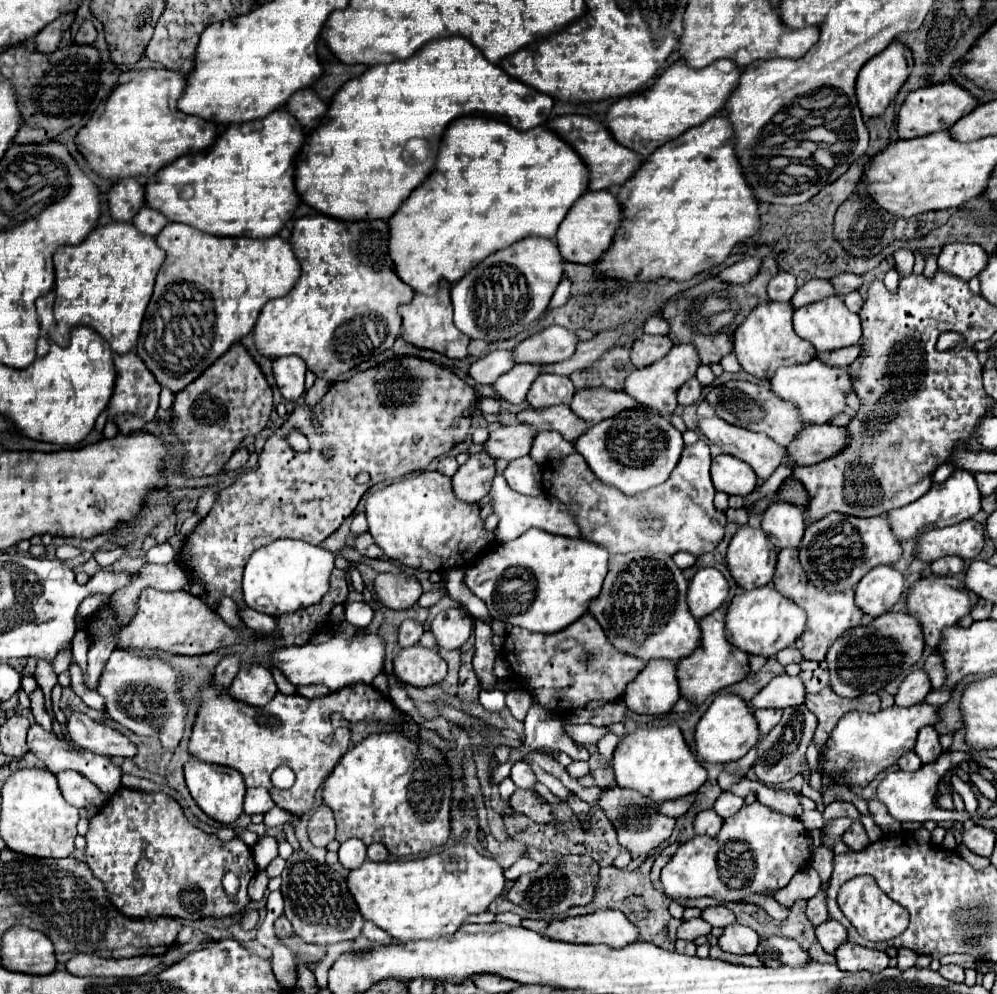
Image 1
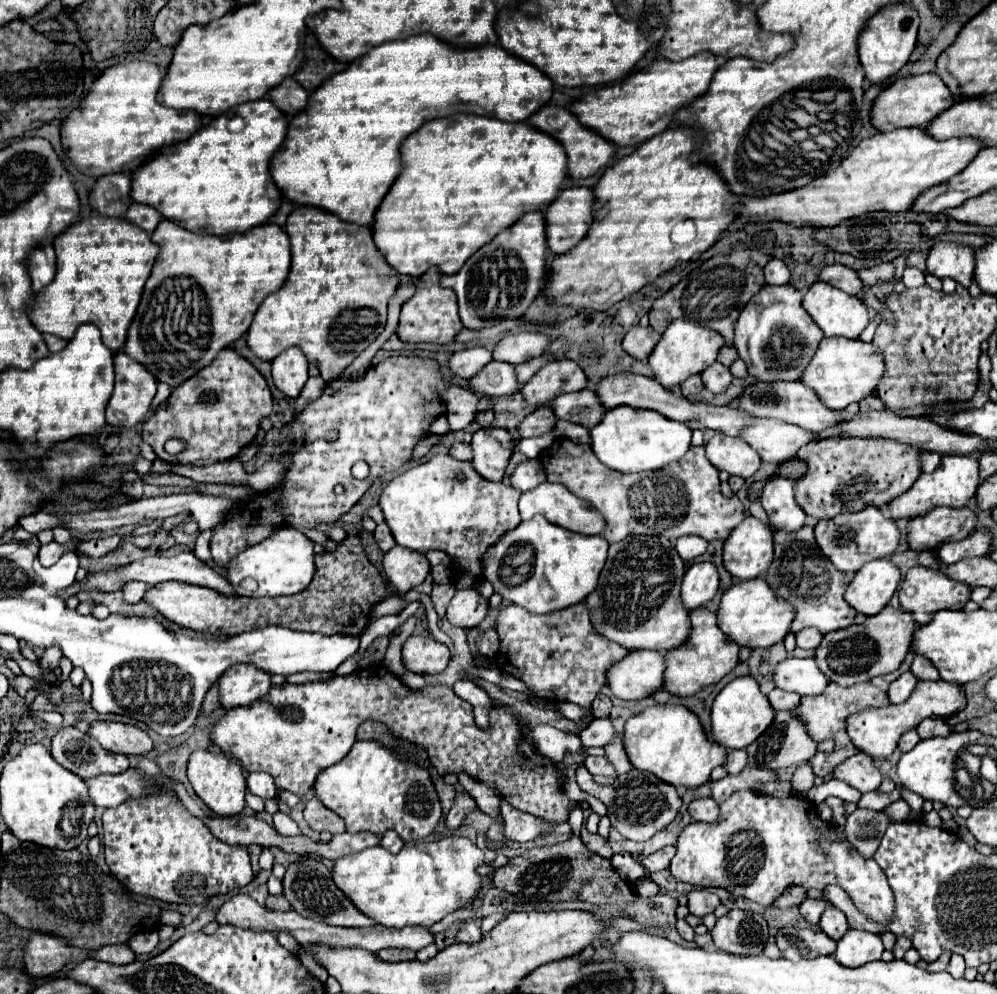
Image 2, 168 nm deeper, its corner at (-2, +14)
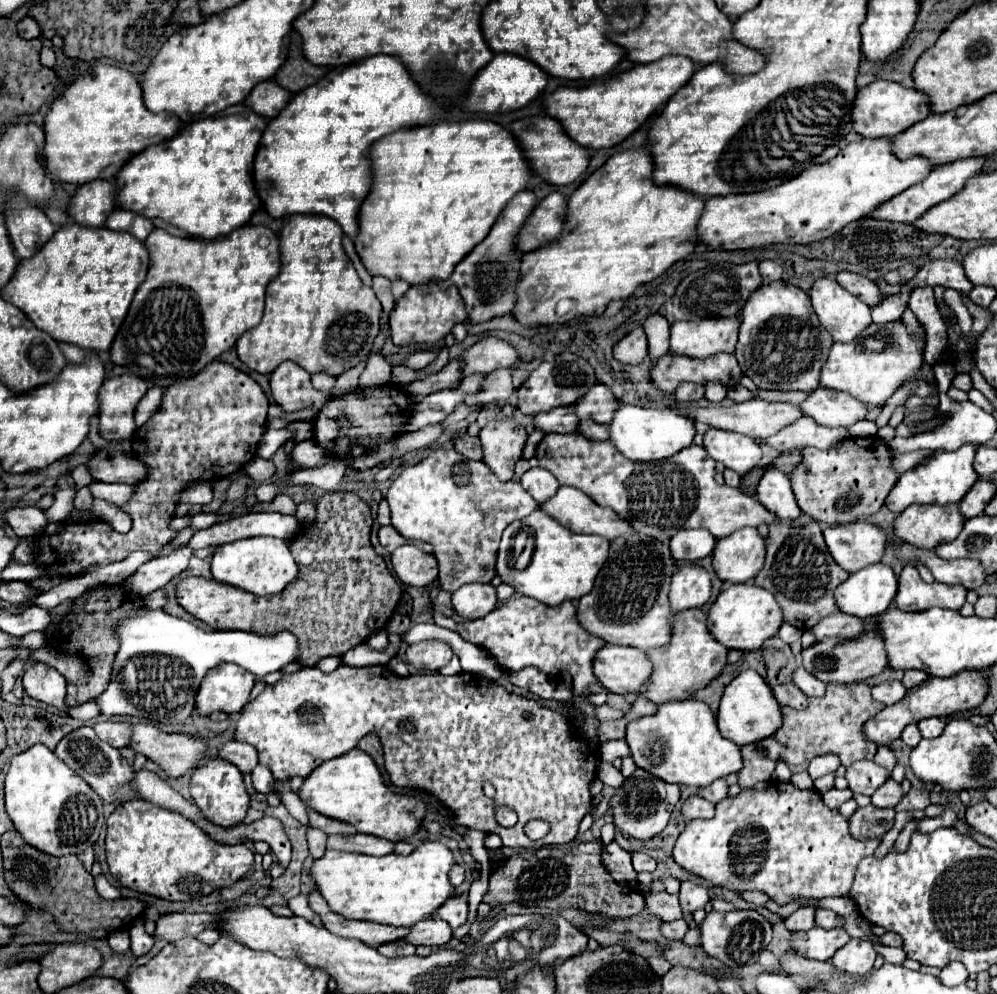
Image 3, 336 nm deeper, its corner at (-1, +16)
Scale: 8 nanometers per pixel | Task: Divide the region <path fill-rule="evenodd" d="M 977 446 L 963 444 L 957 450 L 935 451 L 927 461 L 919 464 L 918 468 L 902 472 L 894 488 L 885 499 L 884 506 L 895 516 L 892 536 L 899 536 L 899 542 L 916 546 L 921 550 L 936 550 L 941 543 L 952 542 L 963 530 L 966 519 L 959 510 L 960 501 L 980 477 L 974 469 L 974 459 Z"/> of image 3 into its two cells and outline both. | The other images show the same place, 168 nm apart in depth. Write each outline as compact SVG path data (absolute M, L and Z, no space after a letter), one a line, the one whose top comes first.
M963 444L957 450L935 451L918 468L902 472L894 488L885 499L884 506L894 516L912 505L950 505L960 503L980 477L974 469L977 446Z
M912 505L895 516L892 536L895 532L901 543L935 551L941 543L955 540L963 530L966 519L959 505Z

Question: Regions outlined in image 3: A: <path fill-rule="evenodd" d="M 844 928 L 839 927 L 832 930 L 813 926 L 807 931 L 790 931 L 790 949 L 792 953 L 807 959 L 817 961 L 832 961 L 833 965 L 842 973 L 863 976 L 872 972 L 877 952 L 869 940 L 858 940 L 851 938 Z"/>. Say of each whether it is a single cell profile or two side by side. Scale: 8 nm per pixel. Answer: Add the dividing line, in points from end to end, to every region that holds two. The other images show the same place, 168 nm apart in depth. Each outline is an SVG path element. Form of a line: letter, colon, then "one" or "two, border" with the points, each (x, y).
A: two, border (851, 939), (839, 949), (830, 960)

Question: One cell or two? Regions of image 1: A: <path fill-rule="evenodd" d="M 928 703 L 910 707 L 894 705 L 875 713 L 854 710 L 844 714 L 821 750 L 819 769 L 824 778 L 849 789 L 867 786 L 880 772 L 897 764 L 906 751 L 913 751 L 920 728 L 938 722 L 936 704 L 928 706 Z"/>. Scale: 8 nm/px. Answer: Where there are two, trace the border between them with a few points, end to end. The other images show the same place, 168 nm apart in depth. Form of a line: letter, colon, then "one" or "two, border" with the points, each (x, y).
A: one

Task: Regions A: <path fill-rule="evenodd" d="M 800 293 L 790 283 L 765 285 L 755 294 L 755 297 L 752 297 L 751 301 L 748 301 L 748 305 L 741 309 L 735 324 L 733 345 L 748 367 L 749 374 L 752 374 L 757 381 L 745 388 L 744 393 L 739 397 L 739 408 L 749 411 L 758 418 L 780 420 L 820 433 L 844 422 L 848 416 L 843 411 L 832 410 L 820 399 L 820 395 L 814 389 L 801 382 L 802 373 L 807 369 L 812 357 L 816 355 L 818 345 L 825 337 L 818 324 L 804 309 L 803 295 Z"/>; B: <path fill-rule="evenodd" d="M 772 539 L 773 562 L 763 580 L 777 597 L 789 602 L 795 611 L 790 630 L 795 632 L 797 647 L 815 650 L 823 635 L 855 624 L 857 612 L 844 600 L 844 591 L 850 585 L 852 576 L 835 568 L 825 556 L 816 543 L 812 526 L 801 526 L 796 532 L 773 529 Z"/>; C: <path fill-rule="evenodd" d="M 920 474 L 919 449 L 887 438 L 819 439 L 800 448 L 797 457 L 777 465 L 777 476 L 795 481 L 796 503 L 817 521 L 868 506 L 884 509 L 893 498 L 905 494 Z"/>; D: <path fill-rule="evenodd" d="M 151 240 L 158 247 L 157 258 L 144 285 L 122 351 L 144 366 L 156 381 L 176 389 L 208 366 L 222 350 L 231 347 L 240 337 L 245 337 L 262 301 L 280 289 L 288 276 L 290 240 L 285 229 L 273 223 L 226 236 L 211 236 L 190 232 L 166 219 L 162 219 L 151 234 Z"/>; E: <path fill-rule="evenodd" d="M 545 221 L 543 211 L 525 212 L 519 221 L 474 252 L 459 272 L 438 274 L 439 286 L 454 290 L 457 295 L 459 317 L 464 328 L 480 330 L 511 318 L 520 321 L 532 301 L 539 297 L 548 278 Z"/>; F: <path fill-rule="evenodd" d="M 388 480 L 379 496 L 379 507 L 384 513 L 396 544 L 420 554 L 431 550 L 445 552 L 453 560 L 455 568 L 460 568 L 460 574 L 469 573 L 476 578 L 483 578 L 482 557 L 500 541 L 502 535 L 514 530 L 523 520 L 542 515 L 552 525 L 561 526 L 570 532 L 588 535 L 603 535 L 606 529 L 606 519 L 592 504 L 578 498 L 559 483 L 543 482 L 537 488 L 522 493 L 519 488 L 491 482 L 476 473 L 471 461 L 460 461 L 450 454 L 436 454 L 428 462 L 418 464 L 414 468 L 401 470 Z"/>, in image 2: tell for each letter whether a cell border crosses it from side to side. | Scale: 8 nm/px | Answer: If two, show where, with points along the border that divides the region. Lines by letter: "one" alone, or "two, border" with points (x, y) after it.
A: two, border (757, 381), (779, 380), (800, 381)
B: two, border (795, 633), (803, 627), (814, 625), (823, 634)
C: two, border (796, 457), (806, 465), (806, 469), (795, 481)
D: one
E: one
F: two, border (523, 493), (518, 499), (518, 513), (521, 520)

